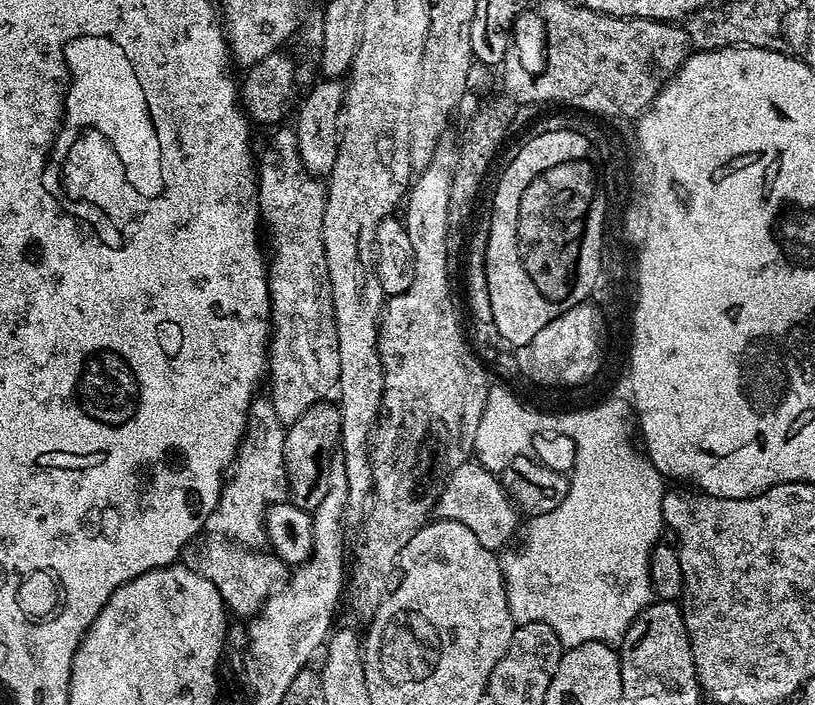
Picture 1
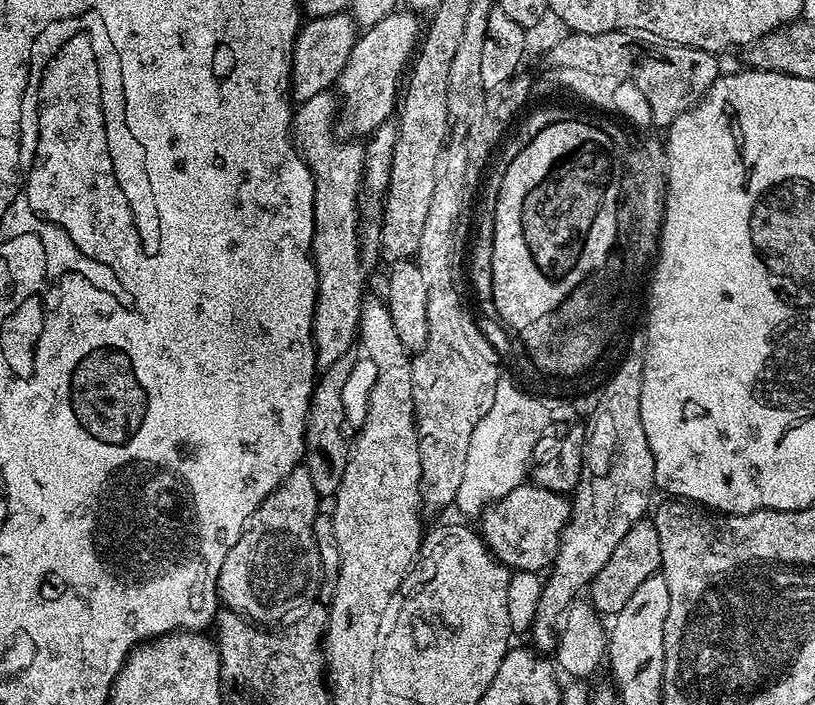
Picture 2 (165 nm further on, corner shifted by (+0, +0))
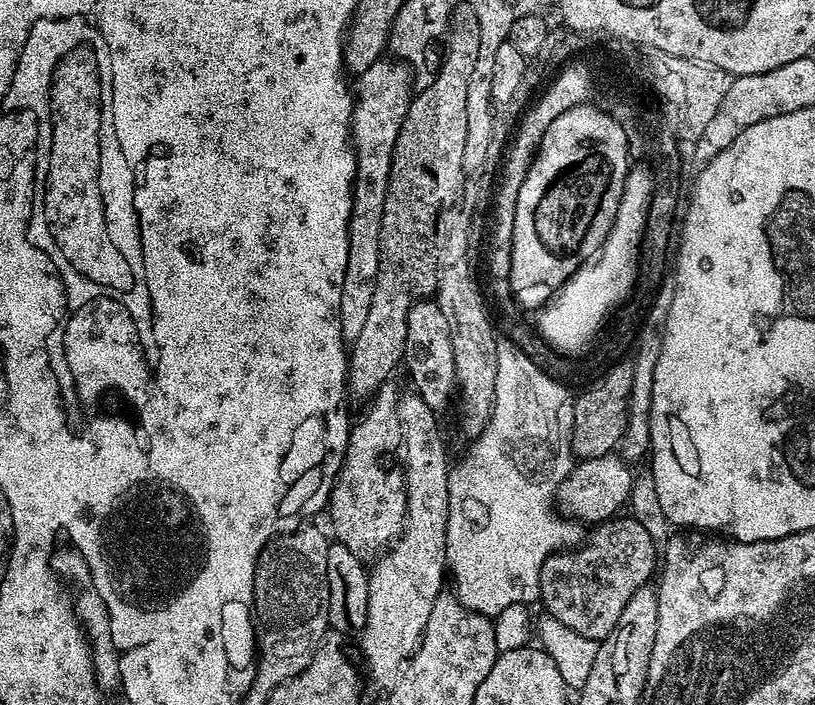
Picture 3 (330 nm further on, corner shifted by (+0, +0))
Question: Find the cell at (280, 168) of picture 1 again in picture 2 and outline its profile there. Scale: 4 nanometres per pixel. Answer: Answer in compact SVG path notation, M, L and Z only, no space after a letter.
M331 91L299 101L292 118L292 138L314 178L314 226L312 260L316 263L318 294L312 323L316 363L329 368L342 354L353 351L358 340L360 306L366 295L362 263L362 219L356 199L364 183L364 144L345 142L334 131L338 100Z

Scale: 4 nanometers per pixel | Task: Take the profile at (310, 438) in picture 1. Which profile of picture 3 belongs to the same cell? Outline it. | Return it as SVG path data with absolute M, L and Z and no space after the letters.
M462 2L452 12L452 22L448 29L446 37L446 51L443 53L440 61L440 73L434 78L434 82L430 82L430 86L419 89L413 95L410 106L406 110L406 118L402 122L402 126L398 130L398 142L394 146L394 154L392 155L392 165L390 166L390 182L386 190L386 202L382 210L382 230L380 231L380 269L376 275L374 282L374 294L370 298L370 310L366 317L366 322L362 325L362 331L358 333L358 338L351 341L350 344L350 368L353 373L356 372L381 372L384 378L388 378L396 367L401 367L404 351L406 350L406 318L412 305L416 304L419 300L427 300L435 293L436 278L438 275L438 225L442 220L442 213L446 206L451 205L453 201L460 195L460 189L464 186L466 162L464 159L469 155L466 150L467 140L467 114L466 114L466 100L467 100L467 80L470 74L474 71L474 62L478 57L478 19L474 14L473 7L467 2Z

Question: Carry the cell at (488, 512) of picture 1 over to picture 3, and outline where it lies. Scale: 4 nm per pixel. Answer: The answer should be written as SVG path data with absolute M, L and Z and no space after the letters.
M619 454L580 460L556 491L556 504L559 511L565 517L575 518L585 525L588 523L588 526L613 519L621 511L619 508L623 509L627 505L628 496L632 493L634 472L633 469L628 468L631 468L629 461Z

